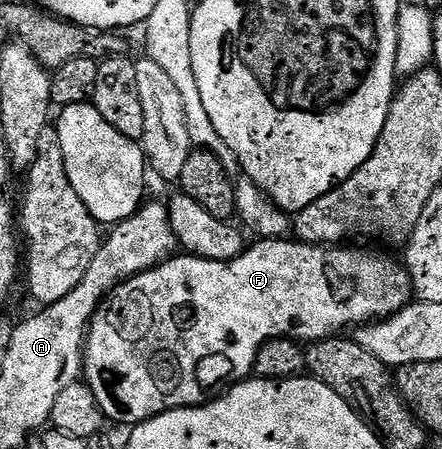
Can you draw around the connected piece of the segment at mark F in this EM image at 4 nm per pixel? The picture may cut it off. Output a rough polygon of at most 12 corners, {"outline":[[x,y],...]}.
{"outline":[[259,239],[120,281],[89,322],[108,422],[194,409],[412,304],[406,264]]}

